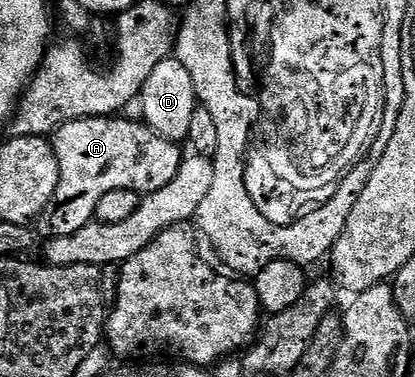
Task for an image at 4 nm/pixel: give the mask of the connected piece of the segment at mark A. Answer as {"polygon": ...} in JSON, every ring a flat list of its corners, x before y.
{"polygon":[[90,116,84,120,74,120,73,122,65,122,61,127,55,129,53,133,53,143,55,145,55,153,57,154,57,162,59,163,59,181,55,190,55,197,49,202,47,208,43,209,41,224,48,228,51,236,64,236,65,234,77,234,77,230,81,230,81,226,92,223,95,220,95,204,101,202,104,194,109,194,109,190,133,190,139,189,139,184,143,184,143,188,152,188,153,191,160,190,166,184,173,180,173,176,177,174,178,168,181,167,185,157,185,152,179,148,180,145,173,140,167,140,157,135,150,127,135,120,119,120,123,118,112,118,109,116]]}

